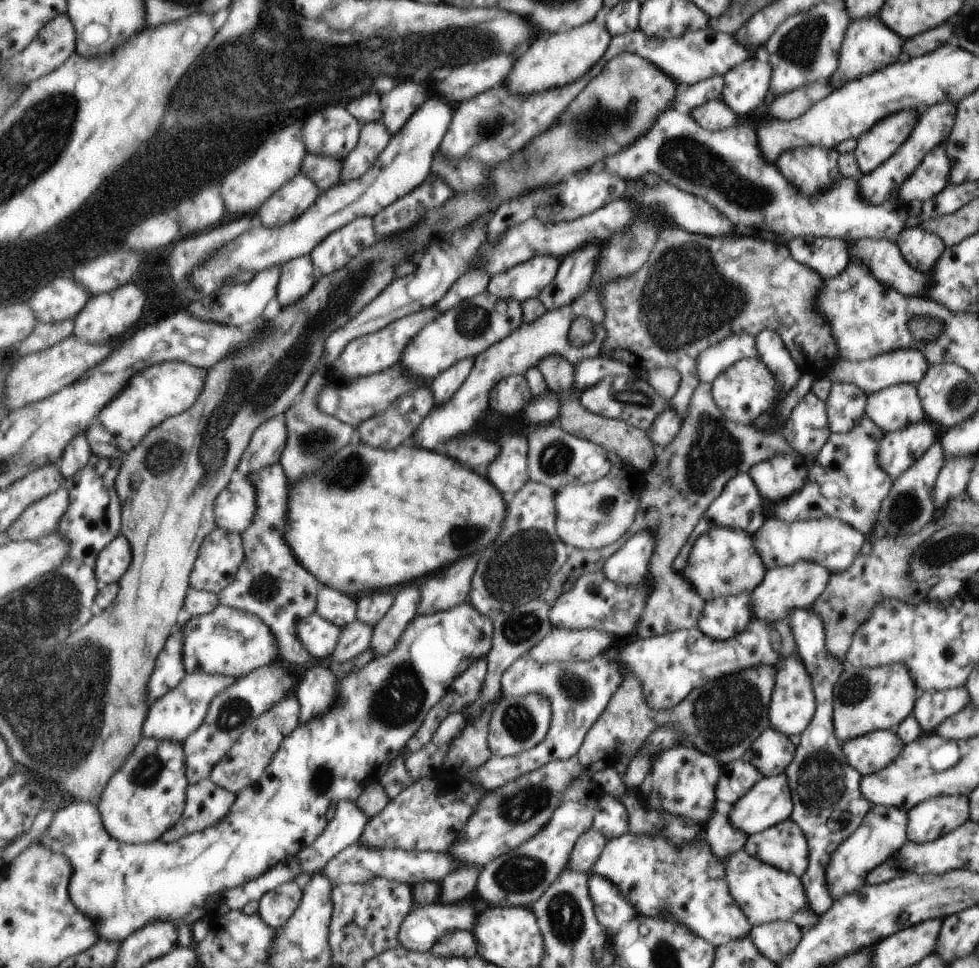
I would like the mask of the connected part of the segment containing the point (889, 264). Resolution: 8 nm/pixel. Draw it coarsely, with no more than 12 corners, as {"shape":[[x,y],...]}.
{"shape":[[859,239],[849,260],[889,289],[919,298],[928,274],[911,268],[896,243]]}

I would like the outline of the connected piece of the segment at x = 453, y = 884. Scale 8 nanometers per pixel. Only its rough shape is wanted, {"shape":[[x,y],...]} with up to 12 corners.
{"shape":[[462,867],[441,883],[440,902],[463,902],[478,888],[481,868]]}

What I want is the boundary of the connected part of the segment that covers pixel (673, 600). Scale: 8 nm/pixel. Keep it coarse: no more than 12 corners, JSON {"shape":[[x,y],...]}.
{"shape":[[695,387],[644,472],[635,533],[653,580],[639,638],[696,626],[705,602],[672,567],[732,476],[794,451]]}

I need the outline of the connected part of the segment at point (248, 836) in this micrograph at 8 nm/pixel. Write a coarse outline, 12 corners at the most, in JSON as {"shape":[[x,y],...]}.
{"shape":[[469,600],[339,681],[223,820],[122,843],[97,803],[36,842],[101,940],[191,926],[325,832],[492,651]]}

